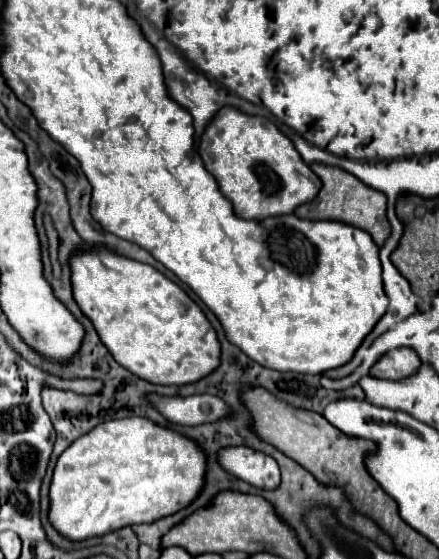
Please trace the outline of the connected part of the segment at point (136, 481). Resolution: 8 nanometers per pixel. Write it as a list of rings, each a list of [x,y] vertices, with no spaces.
[[[147,418],[113,420],[95,426],[89,434],[77,438],[57,460],[49,486],[49,522],[71,542],[89,540],[115,532],[125,526],[143,524],[169,516],[185,508],[201,490],[205,476],[205,454],[193,446],[193,440],[175,430],[161,428]]]

